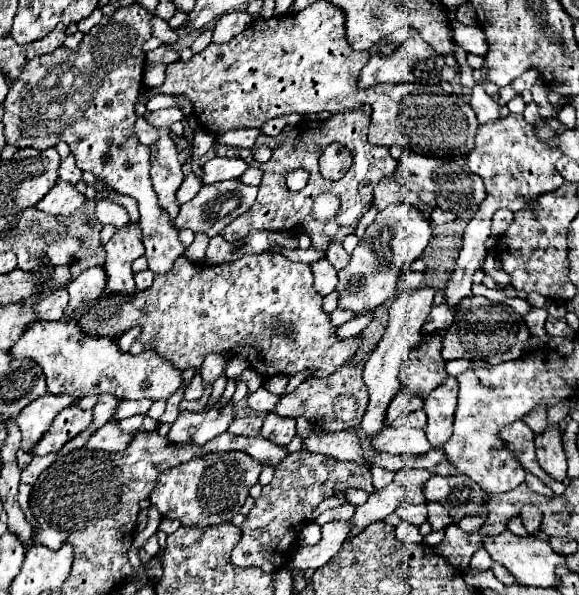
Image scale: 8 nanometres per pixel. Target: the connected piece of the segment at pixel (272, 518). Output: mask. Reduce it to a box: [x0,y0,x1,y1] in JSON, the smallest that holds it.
[232,449,374,573]

